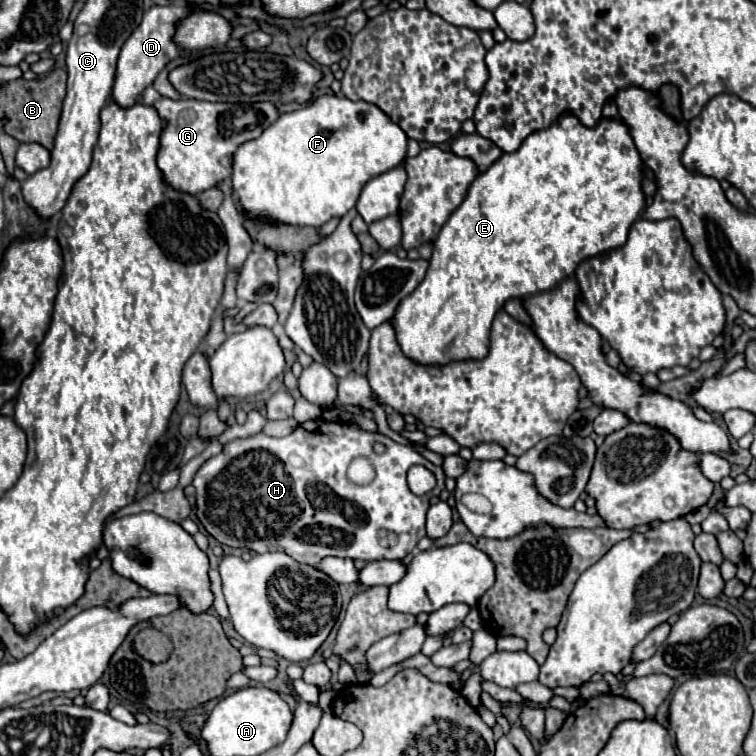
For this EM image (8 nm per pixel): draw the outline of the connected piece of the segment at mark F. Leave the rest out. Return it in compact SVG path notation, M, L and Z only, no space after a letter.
M322 95L318 99L314 99L310 105L284 113L274 125L270 125L262 137L258 137L256 141L246 141L244 145L240 145L240 149L234 153L234 173L232 173L232 189L238 193L238 209L246 213L246 217L268 217L270 221L278 221L278 223L286 223L286 225L308 225L308 227L320 227L326 221L330 221L332 217L344 217L358 201L358 195L362 191L362 187L376 175L386 173L394 167L398 167L404 159L406 159L406 151L408 151L408 137L406 133L376 105L366 103L366 101L350 101L346 97L338 97L338 95Z

